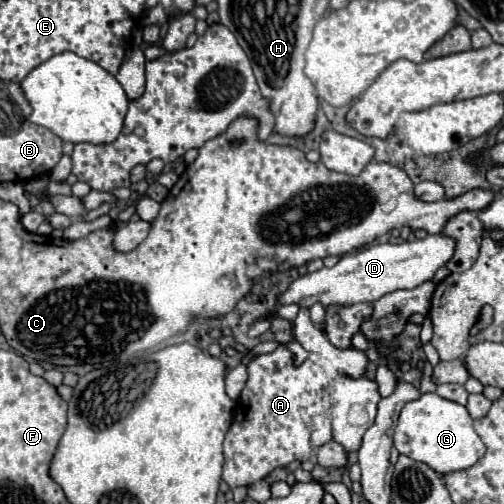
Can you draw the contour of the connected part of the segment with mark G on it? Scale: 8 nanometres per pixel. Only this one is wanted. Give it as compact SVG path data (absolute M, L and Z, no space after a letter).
M426 392L418 400L408 402L400 412L400 422L394 430L394 446L400 454L428 464L438 474L466 470L474 466L486 452L478 438L468 410L452 400L440 398L436 392Z

